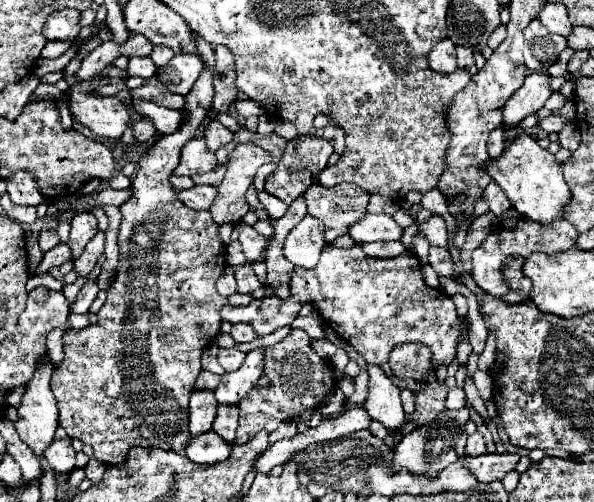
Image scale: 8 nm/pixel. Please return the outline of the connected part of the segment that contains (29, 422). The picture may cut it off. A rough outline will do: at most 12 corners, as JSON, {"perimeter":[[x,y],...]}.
{"perimeter":[[42,356],[18,406],[16,432],[42,458],[58,428]]}

